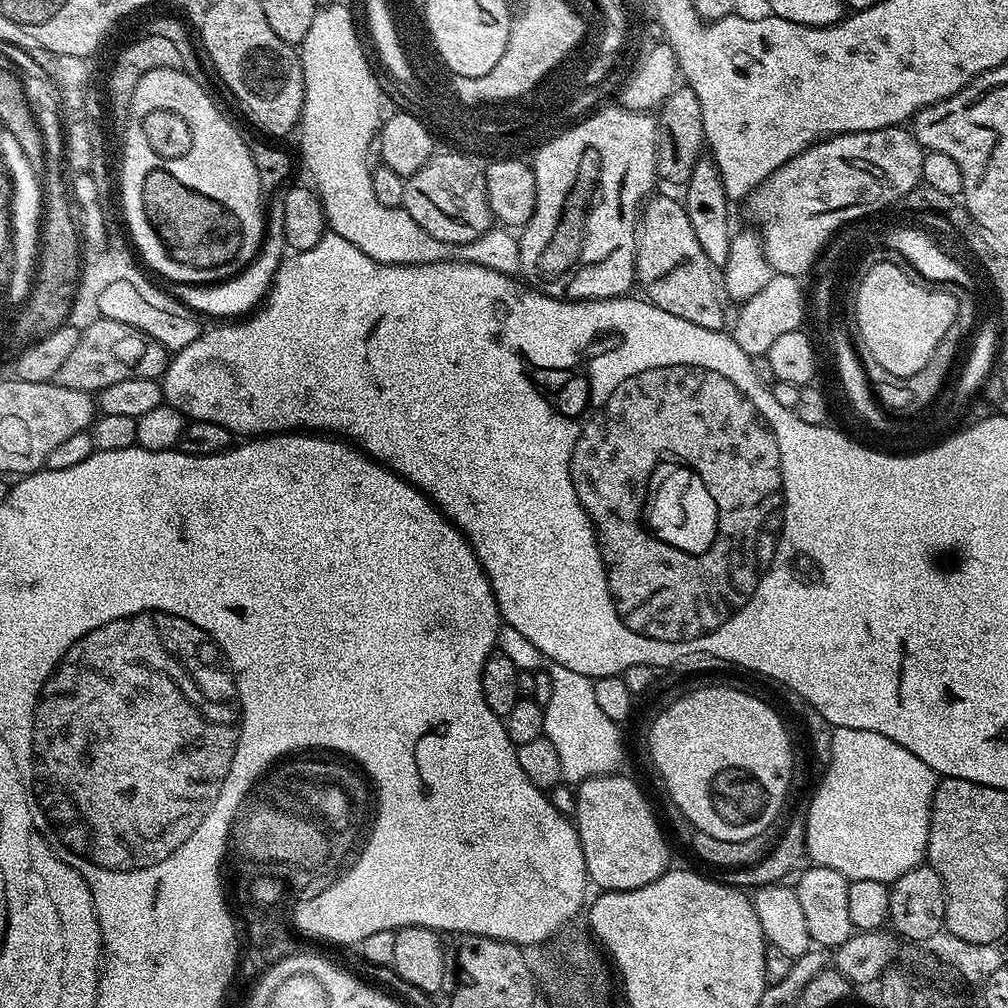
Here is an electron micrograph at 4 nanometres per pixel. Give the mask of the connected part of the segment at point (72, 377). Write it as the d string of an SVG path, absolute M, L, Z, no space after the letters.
M96 318L93 324L83 325L78 346L58 366L54 380L62 386L70 386L70 390L82 390L96 394L111 383L127 379L154 379L159 381L168 368L170 353L157 340L142 334L142 330L134 330L134 326L126 326L126 322L114 322Z

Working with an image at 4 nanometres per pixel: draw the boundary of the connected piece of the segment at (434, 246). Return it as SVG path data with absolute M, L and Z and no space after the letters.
M332 4L317 11L314 22L310 22L310 31L298 46L304 71L304 108L298 125L300 152L324 208L327 227L379 264L451 260L453 245L422 230L403 206L391 208L374 198L365 153L367 143L379 133L382 123L382 91L375 80L373 61L368 52L368 56L364 53L360 40L362 36L357 21L356 24L352 21L351 10L344 4Z

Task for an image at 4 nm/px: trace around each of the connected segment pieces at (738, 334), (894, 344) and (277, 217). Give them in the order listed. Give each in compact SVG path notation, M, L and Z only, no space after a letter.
M773 274L758 294L739 305L740 313L736 316L736 325L730 328L730 335L746 355L767 356L770 346L774 346L781 334L797 331L805 323L806 288L804 290L800 283L801 277Z
M876 263L858 286L856 331L862 336L864 348L874 354L874 362L895 376L918 374L930 354L938 350L938 342L955 320L957 297L951 291L929 286L920 280L908 284L901 265Z
M272 198L266 204L266 231L262 237L260 251L256 253L241 272L235 276L213 282L211 284L178 284L173 283L170 291L176 299L191 308L197 314L208 316L224 316L220 318L240 318L251 313L263 301L267 291L272 287L272 279L286 256L286 245L284 243L284 227L282 226L283 199Z

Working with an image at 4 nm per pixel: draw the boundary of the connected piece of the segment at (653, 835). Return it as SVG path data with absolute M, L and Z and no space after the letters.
M613 774L579 781L575 789L576 833L582 842L588 879L606 892L638 890L669 871L668 844L664 832L644 797L644 792L628 776Z

